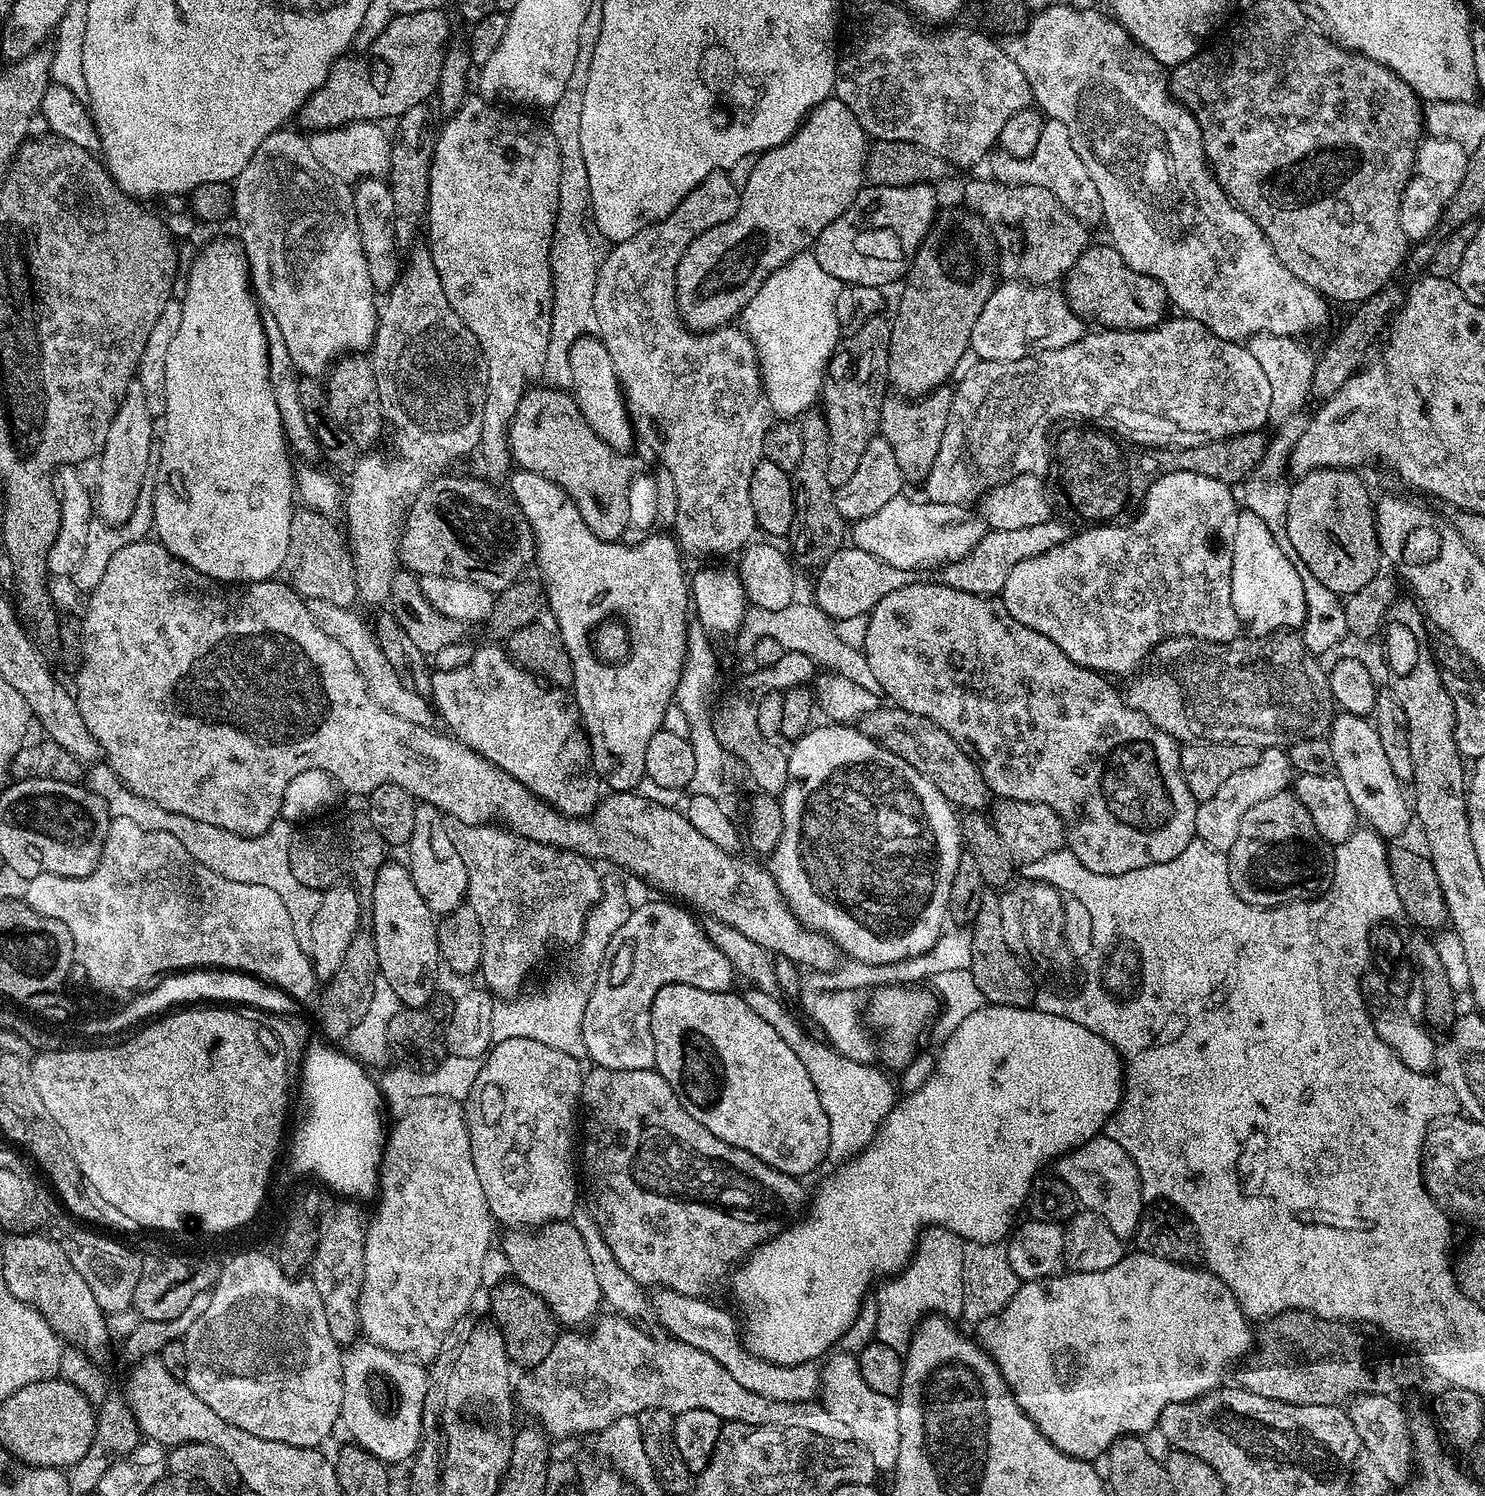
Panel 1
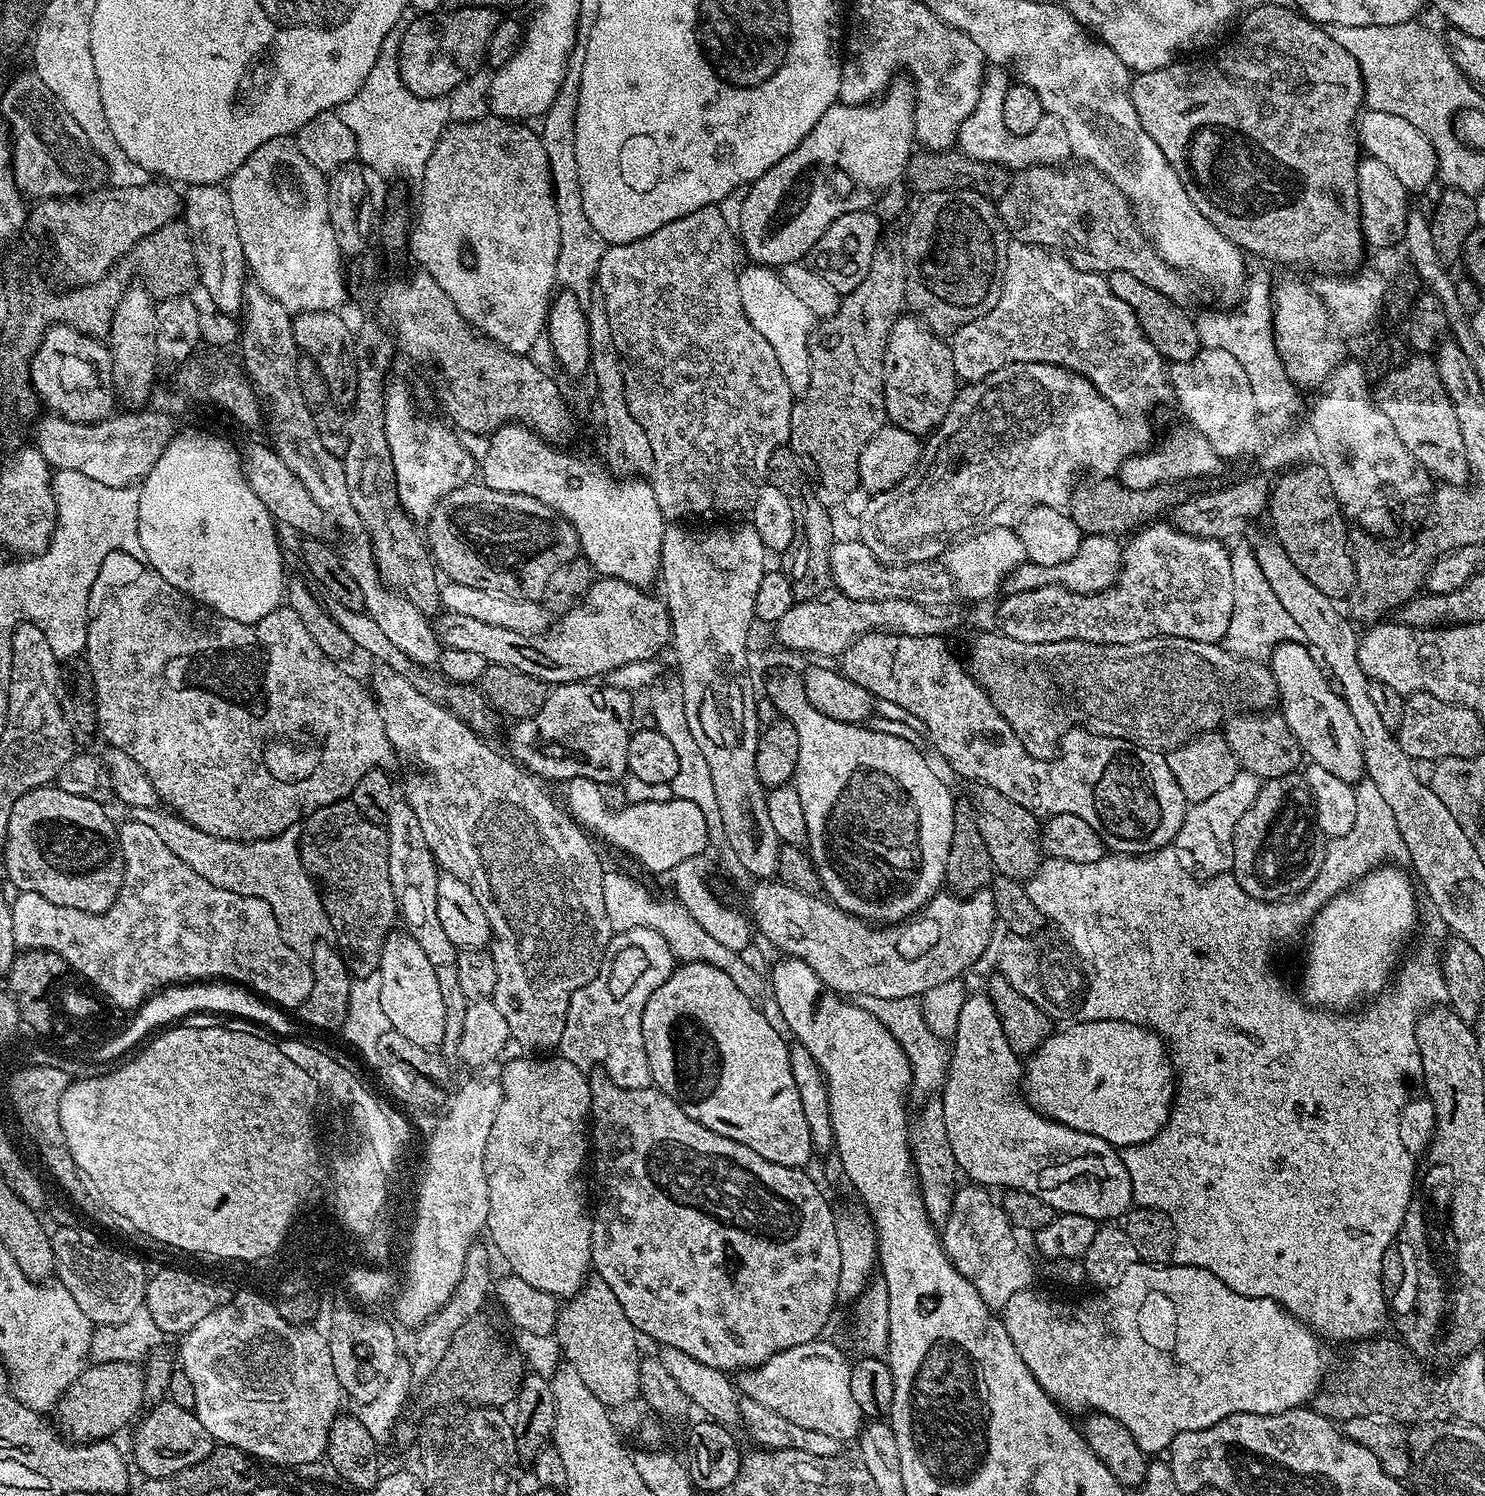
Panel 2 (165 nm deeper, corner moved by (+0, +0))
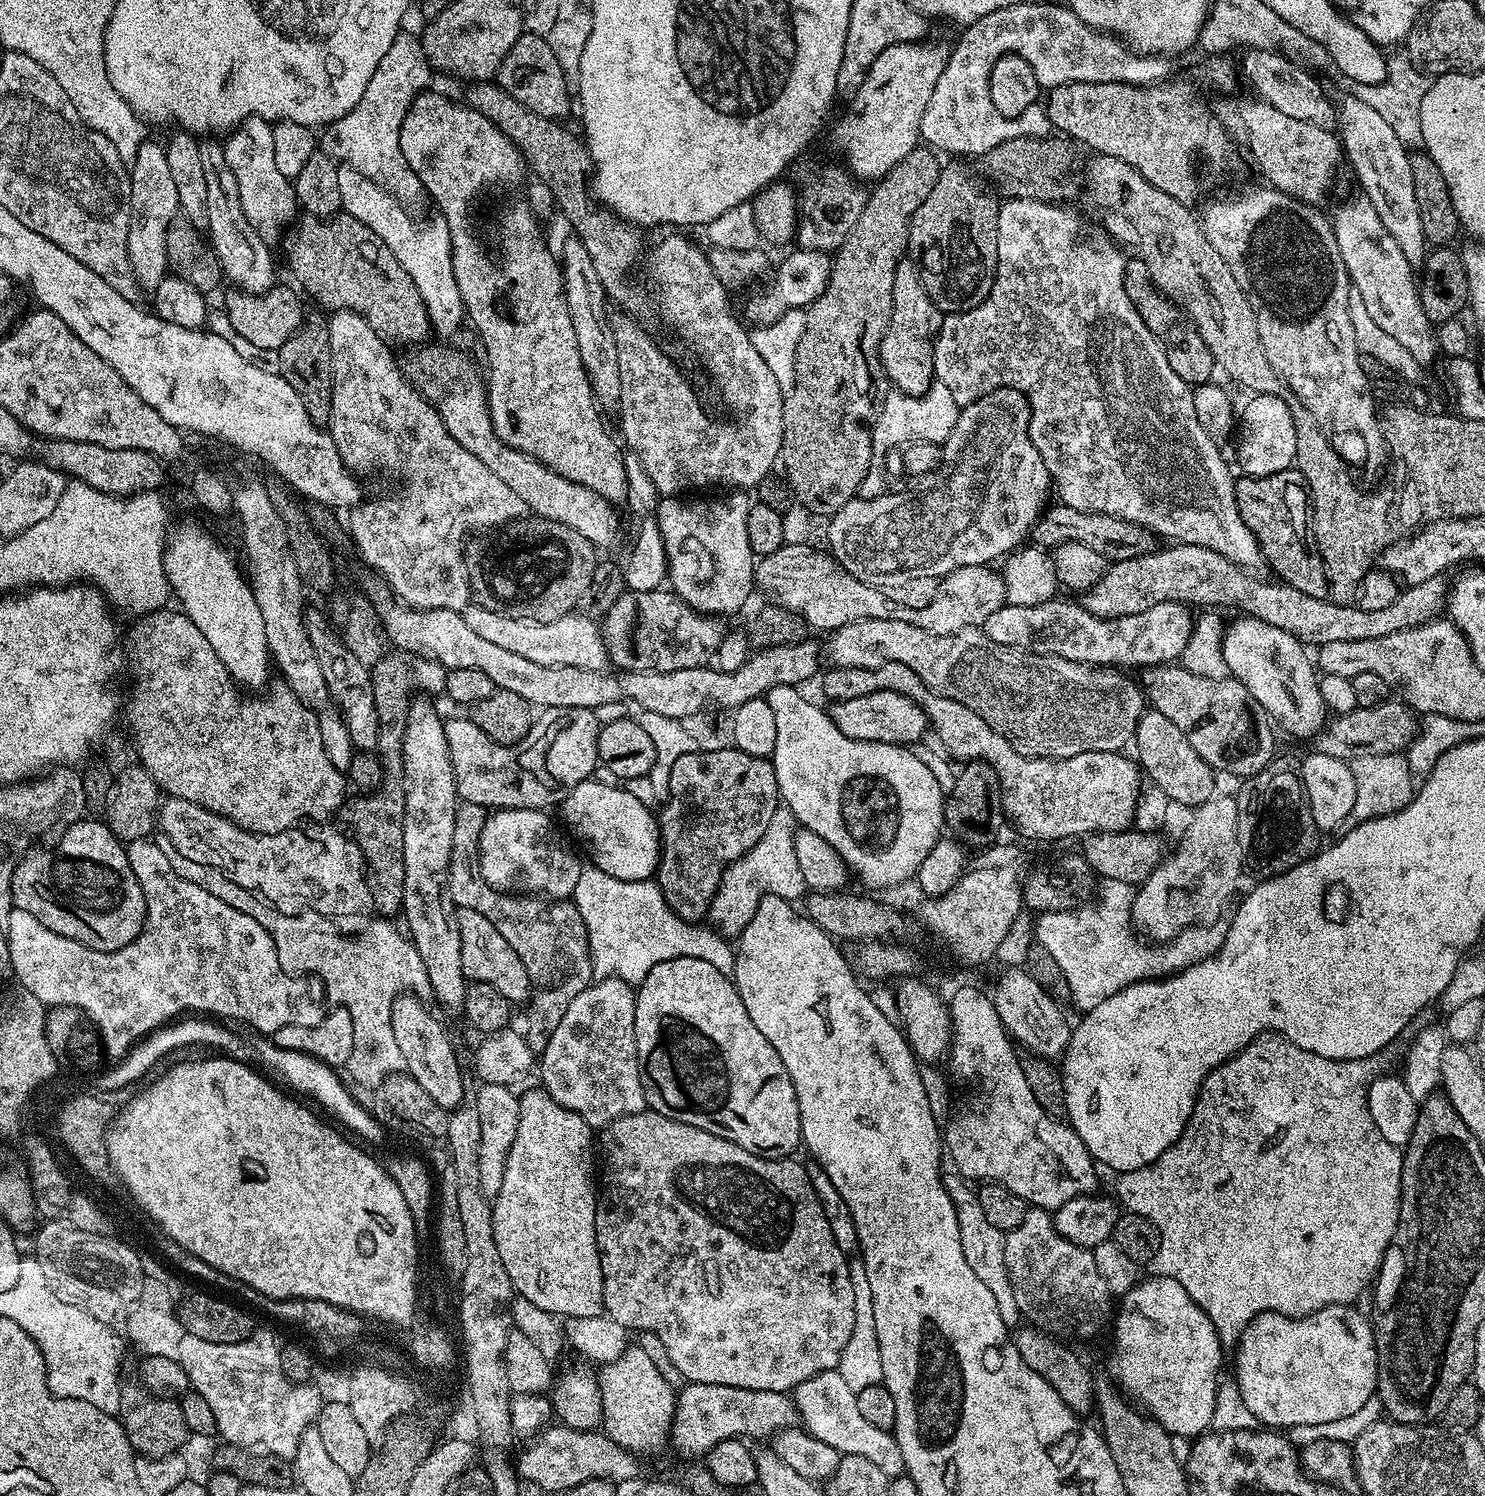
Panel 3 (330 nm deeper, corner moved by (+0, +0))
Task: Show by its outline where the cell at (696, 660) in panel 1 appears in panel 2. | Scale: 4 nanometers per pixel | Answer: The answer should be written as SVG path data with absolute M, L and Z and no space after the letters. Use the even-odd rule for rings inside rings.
M672 682L668 686L662 688L657 687L653 691L652 716L654 718L653 725L656 730L665 735L673 744L674 750L677 751L679 758L679 772L673 778L671 785L674 795L679 800L693 802L702 810L703 816L707 820L707 832L709 849L716 854L714 862L719 868L732 880L738 888L745 890L753 887L753 879L745 866L738 859L738 854L729 847L729 838L726 837L726 828L723 825L721 810L718 809L718 798L715 797L714 782L710 779L710 766L703 757L702 750L698 747L698 742L694 740L689 723L686 721L685 700L682 698L679 683Z

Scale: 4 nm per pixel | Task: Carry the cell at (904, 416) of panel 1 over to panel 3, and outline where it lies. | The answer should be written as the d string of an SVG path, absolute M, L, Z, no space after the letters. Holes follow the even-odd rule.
M901 259L894 274L892 313L888 319L888 328L880 340L880 367L883 375L889 381L892 379L896 383L893 385L907 396L921 396L934 383L936 371L932 346L941 319L942 313L934 306L934 302L930 302L913 261Z

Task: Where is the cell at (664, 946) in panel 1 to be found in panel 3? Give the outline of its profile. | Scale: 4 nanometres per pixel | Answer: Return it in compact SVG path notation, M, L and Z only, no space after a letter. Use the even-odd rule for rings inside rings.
M617 976L600 978L586 990L579 992L556 1021L556 1029L550 1034L548 1044L538 1060L543 1087L566 1110L576 1112L593 1129L603 1129L612 1120L626 1114L645 1111L642 1061L636 1053L634 1034L634 1010L636 993L633 985Z

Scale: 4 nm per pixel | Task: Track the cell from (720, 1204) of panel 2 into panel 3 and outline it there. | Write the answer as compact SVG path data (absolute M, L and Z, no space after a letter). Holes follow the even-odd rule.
M651 1110L626 1114L610 1121L599 1133L598 1152L599 1148L604 1155L604 1188L602 1184L596 1201L596 1245L600 1251L604 1279L604 1312L614 1322L636 1334L654 1334L658 1342L666 1346L666 1354L670 1362L678 1366L681 1377L693 1384L717 1384L788 1394L811 1376L837 1367L840 1353L855 1328L854 1295L848 1269L850 1260L848 1256L844 1257L845 1249L831 1233L803 1163L799 1164L796 1158L771 1160L750 1154L750 1150L742 1150L742 1146L726 1138L718 1138L718 1134L698 1130L698 1126L678 1122Z

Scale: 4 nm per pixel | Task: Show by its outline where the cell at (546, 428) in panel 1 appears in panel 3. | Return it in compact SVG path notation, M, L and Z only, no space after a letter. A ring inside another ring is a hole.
M308 214L304 218L300 225L297 223L287 233L289 236L284 248L288 251L288 268L297 280L295 283L305 293L308 291L322 307L328 308L327 310L353 312L366 318L368 325L384 337L385 341L401 340L402 343L408 344L407 346L416 346L428 340L426 338L430 336L430 325L422 298L410 274L406 274L390 246L386 246L386 242L377 232L347 214L336 214L331 218L317 218Z

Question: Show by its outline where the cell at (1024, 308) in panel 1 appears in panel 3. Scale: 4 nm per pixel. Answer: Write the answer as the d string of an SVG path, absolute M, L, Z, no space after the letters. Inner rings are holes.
M1005 199L1000 204L1000 213L998 214L998 262L996 263L996 280L992 283L992 289L986 299L981 302L978 307L973 308L970 312L954 312L945 315L940 322L940 329L934 338L932 346L932 357L934 358L934 370L936 371L935 379L942 385L946 386L946 390L950 390L950 394L954 394L956 403L963 406L972 404L975 400L982 396L988 395L990 392L997 390L1011 390L1019 392L1025 400L1028 401L1028 436L1032 440L1033 446L1038 450L1038 454L1042 458L1042 462L1048 471L1048 478L1051 487L1060 495L1059 503L1066 507L1074 507L1076 510L1088 511L1090 514L1106 514L1112 515L1114 518L1124 519L1126 522L1136 523L1142 528L1149 528L1150 531L1156 533L1157 537L1164 538L1169 536L1169 541L1179 542L1182 544L1193 544L1194 546L1206 546L1206 550L1214 550L1214 554L1222 554L1222 558L1230 558L1230 562L1234 562L1240 568L1256 570L1259 564L1265 563L1264 551L1260 548L1260 543L1256 541L1256 536L1250 530L1250 526L1246 526L1246 522L1242 522L1242 514L1238 510L1238 502L1236 501L1236 480L1232 472L1228 469L1228 464L1224 461L1224 456L1220 453L1221 445L1217 441L1210 438L1210 434L1202 426L1202 422L1198 422L1198 410L1194 410L1194 398L1192 397L1193 389L1186 382L1182 382L1182 378L1178 378L1178 374L1174 374L1170 362L1166 362L1166 354L1164 348L1160 344L1158 338L1152 334L1146 322L1142 322L1142 318L1138 314L1138 310L1134 310L1134 302L1130 302L1130 298L1126 298L1126 286L1124 285L1124 264L1126 256L1118 247L1115 240L1104 231L1099 223L1093 222L1091 219L1083 220L1076 212L1071 212L1071 207L1061 206L1056 202L1045 202L1043 200L1010 200Z

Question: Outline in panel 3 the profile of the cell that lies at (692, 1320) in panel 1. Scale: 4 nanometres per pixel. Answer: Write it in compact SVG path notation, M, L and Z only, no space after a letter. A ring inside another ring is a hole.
M837 1370L819 1372L802 1382L794 1390L794 1403L798 1420L811 1436L826 1442L826 1446L834 1446L841 1456L861 1456L874 1462L890 1478L905 1475L902 1462L902 1450L898 1450L898 1442L892 1432L878 1430L871 1422L862 1418L858 1410L856 1392L846 1384L842 1374Z

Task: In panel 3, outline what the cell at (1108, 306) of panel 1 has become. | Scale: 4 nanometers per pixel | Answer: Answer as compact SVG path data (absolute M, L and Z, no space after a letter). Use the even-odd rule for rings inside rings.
M1136 257L1127 259L1124 264L1124 285L1126 286L1126 298L1134 302L1134 310L1146 322L1152 330L1152 334L1158 338L1166 354L1166 362L1170 362L1174 374L1182 378L1190 386L1207 384L1213 379L1212 368L1214 361L1210 350L1200 340L1200 333L1189 322L1187 315L1179 305L1173 303L1168 297L1161 294L1149 277L1145 263Z

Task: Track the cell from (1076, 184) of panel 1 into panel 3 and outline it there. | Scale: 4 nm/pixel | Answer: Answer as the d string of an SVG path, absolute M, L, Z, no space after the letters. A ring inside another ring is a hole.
M960 48L960 52L951 49L944 73L938 78L938 86L934 86L934 94L930 94L926 114L922 114L920 138L927 147L941 153L979 158L994 150L994 146L1010 142L1010 138L1047 137L1053 131L1047 111L1040 106L1028 108L1017 116L998 114L990 96L980 96L980 80L972 80L972 76L980 76L984 68L988 68L988 56L980 56L980 52L968 56L968 48Z

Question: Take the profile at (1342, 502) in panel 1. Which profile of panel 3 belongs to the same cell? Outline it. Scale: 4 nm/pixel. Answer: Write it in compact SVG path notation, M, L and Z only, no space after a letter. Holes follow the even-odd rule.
M1294 466L1282 470L1280 473L1270 474L1268 477L1252 477L1241 475L1236 480L1236 501L1238 510L1242 514L1242 522L1250 526L1250 530L1260 543L1264 551L1264 559L1268 566L1272 566L1283 583L1294 586L1294 590L1302 590L1302 594L1310 594L1310 598L1319 600L1329 599L1328 578L1324 563L1320 557L1313 537L1310 535L1310 497L1306 478Z

